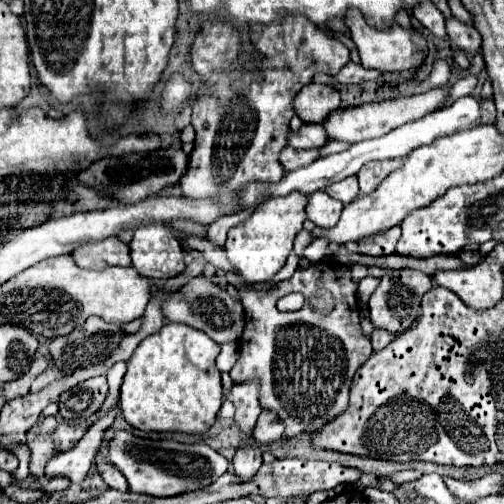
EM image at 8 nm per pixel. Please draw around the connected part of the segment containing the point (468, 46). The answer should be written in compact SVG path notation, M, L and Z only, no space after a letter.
M453 17L447 19L447 35L453 41L453 45L467 55L475 55L481 49L481 35L475 27L463 25L461 21L455 21Z

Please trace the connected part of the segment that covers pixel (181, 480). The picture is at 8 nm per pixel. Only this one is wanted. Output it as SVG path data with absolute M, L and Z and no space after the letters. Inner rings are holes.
M115 431L109 441L109 461L125 475L129 489L153 497L173 497L211 485L227 471L227 459L207 443L179 443L171 439L141 439L129 431Z

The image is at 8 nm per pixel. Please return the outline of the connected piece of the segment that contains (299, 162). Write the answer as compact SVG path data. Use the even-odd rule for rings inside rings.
M285 147L279 155L279 161L283 165L285 171L293 171L293 169L299 169L311 161L315 161L319 157L319 151L321 149L305 149L305 151L297 151L297 149L291 149L291 147Z

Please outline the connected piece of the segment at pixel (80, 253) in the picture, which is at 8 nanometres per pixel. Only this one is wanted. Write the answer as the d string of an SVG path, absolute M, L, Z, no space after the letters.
M107 237L95 243L81 243L79 247L75 247L71 257L75 257L75 263L83 269L105 269L111 265L121 265L121 267L131 265L129 247L117 237Z

